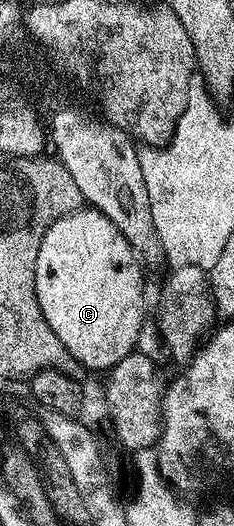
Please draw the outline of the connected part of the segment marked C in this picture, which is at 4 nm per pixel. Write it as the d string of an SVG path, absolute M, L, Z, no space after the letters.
M93 209L73 211L70 215L60 217L60 221L53 223L48 233L44 233L44 241L40 241L40 257L36 257L36 297L40 301L44 321L48 321L48 325L52 325L52 333L56 333L60 341L64 341L64 349L68 349L68 353L72 353L72 357L76 357L76 361L83 363L91 372L109 372L111 367L124 361L124 357L128 357L137 348L134 346L138 343L138 334L142 331L142 318L146 315L146 295L142 292L142 270L144 270L143 264L136 261L130 242L123 237L120 229L116 229L116 225L112 225L112 221L108 221L108 217L104 217L104 213L99 211Z

